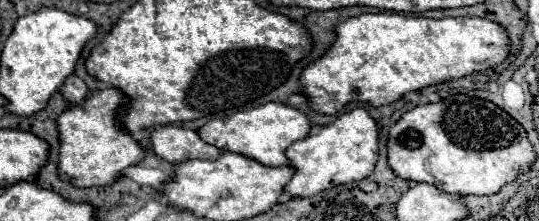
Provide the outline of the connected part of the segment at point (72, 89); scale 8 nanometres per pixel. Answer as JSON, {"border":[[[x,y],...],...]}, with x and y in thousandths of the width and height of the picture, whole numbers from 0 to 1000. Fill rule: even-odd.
{"border":[[[130,339],[130,348],[115,376],[115,394],[111,394],[108,412],[111,412],[115,439],[122,439],[122,457],[126,457],[130,475],[148,475],[148,466],[156,457],[156,439],[163,430],[160,376],[156,376],[148,348],[141,348],[141,339]]]}

